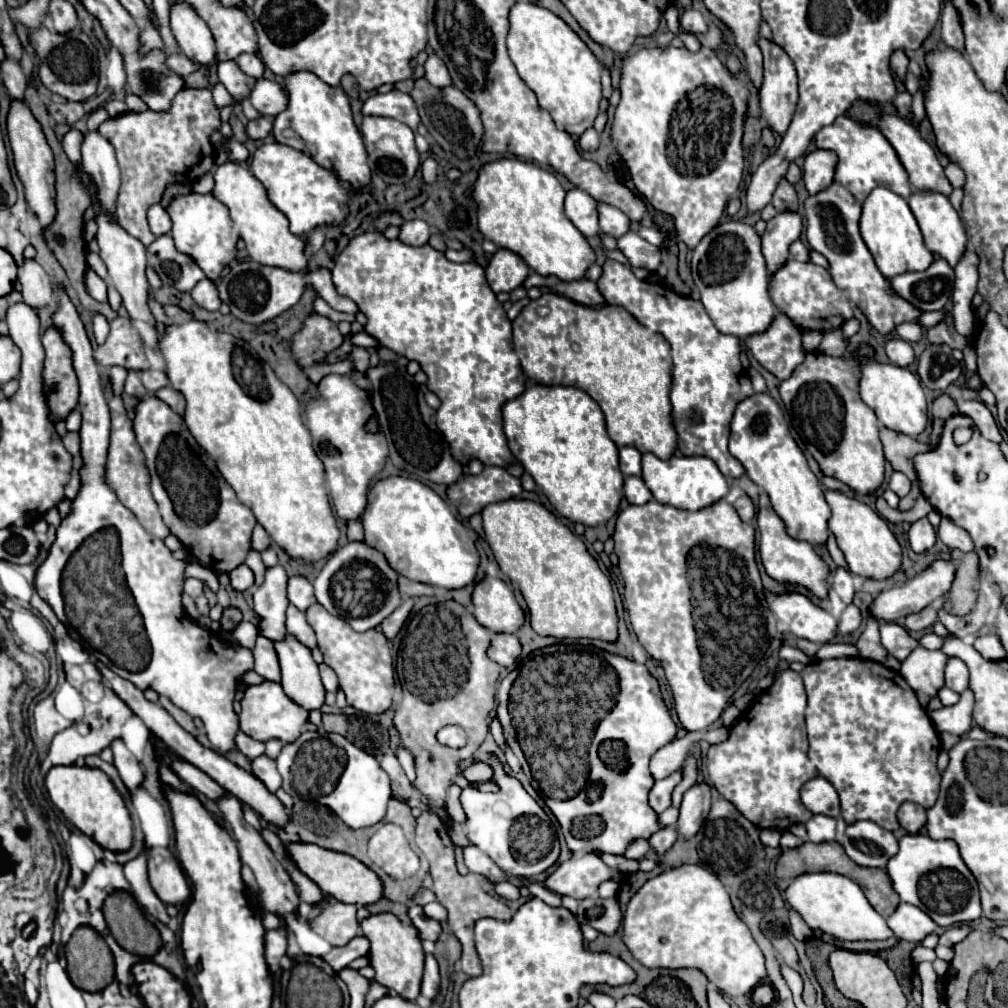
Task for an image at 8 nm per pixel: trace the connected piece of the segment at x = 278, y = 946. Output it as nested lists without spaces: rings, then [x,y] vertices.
[[[282,928],[278,930],[268,930],[266,936],[264,936],[264,942],[266,942],[266,962],[270,966],[272,972],[276,972],[280,968],[280,958],[282,954],[286,952],[286,934]]]

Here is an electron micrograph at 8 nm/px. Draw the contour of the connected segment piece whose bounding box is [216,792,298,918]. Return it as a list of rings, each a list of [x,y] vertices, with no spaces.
[[[224,792],[224,796],[220,800],[216,800],[216,806],[218,806],[218,812],[222,814],[224,822],[230,824],[230,834],[234,836],[234,840],[238,842],[238,850],[240,850],[240,858],[246,866],[252,868],[254,876],[256,876],[256,882],[260,886],[260,898],[262,898],[262,906],[268,910],[268,912],[274,912],[278,914],[280,918],[288,916],[288,914],[296,914],[298,912],[298,892],[296,892],[296,886],[292,884],[286,868],[280,864],[280,860],[272,854],[272,850],[268,848],[268,844],[262,840],[260,832],[256,832],[252,826],[246,824],[244,820],[244,802],[242,800],[236,800],[236,796],[232,796],[230,792]]]

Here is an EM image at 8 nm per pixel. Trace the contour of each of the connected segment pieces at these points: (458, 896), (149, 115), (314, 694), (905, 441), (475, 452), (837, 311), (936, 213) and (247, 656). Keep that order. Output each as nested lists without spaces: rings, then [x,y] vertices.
[[[420,804],[422,814],[416,818],[416,844],[422,850],[422,854],[430,862],[430,874],[434,880],[434,894],[436,900],[448,910],[448,928],[454,932],[454,936],[462,944],[462,956],[460,956],[460,970],[468,976],[480,976],[482,966],[474,948],[474,922],[478,918],[496,918],[496,920],[510,920],[512,910],[496,896],[484,892],[482,882],[478,878],[466,878],[460,876],[454,864],[454,842],[448,836],[448,824],[428,806]]]
[[[208,88],[180,90],[168,112],[126,112],[108,118],[98,132],[116,148],[116,158],[122,170],[122,184],[116,200],[116,216],[120,226],[142,244],[152,244],[156,236],[148,228],[146,212],[152,204],[160,204],[162,194],[172,184],[192,184],[214,168],[216,148],[212,144],[214,130],[220,130],[220,110]]]
[[[286,634],[284,640],[274,642],[282,670],[284,692],[306,710],[316,710],[324,704],[324,686],[320,682],[318,664],[314,662],[310,648]]]
[[[884,426],[880,428],[880,442],[884,446],[886,460],[892,462],[892,468],[904,472],[910,480],[914,480],[916,470],[914,470],[912,458],[918,452],[926,452],[928,444],[922,444],[912,436],[904,436],[902,432],[892,432],[890,428],[884,428]]]
[[[366,232],[352,238],[342,250],[332,268],[332,282],[340,296],[354,300],[358,310],[368,316],[364,330],[378,338],[380,346],[420,362],[428,376],[428,388],[442,400],[436,424],[456,460],[466,464],[478,458],[484,466],[502,468],[516,462],[502,430],[502,406],[526,390],[526,378],[512,348],[512,324],[476,262],[454,264],[430,244],[416,248],[400,240],[388,240],[382,232]]]
[[[788,258],[782,268],[778,268],[774,274],[768,274],[768,292],[776,310],[788,316],[790,322],[800,330],[830,332],[840,328],[846,320],[854,316],[852,304],[836,288],[830,272],[812,262],[798,262]]]
[[[916,192],[908,198],[908,206],[910,206],[912,214],[916,216],[916,220],[920,224],[926,248],[932,254],[944,258],[950,266],[956,266],[966,252],[968,236],[966,236],[966,230],[964,230],[964,224],[960,220],[960,216],[954,210],[954,206],[950,204],[950,200],[942,194],[934,194],[934,192]]]
[[[58,284],[54,298],[58,308],[52,314],[52,326],[62,334],[64,342],[72,350],[72,366],[80,382],[80,404],[78,404],[78,410],[82,412],[82,428],[80,428],[82,452],[80,454],[84,458],[84,468],[80,472],[82,488],[72,502],[72,512],[66,518],[62,518],[62,524],[58,526],[58,532],[56,532],[56,542],[52,544],[46,562],[36,572],[36,590],[50,604],[56,616],[64,624],[68,624],[68,618],[64,612],[64,598],[60,594],[60,574],[66,566],[66,560],[84,542],[84,538],[88,538],[90,534],[106,526],[114,526],[120,536],[120,554],[122,554],[122,568],[126,572],[126,582],[142,614],[144,628],[150,640],[150,660],[146,670],[128,672],[116,666],[102,652],[94,652],[94,656],[102,660],[118,676],[134,682],[140,690],[152,688],[158,694],[168,696],[178,708],[186,710],[190,716],[198,716],[206,726],[206,734],[212,746],[218,752],[232,752],[236,750],[234,738],[240,732],[240,722],[238,722],[238,714],[232,708],[232,700],[234,700],[238,680],[242,678],[246,670],[254,666],[252,652],[236,644],[226,644],[216,634],[212,634],[206,628],[200,628],[194,620],[190,620],[190,616],[184,614],[182,576],[184,576],[186,562],[176,560],[162,540],[152,538],[140,526],[136,516],[126,506],[122,506],[116,494],[106,486],[104,460],[108,454],[110,412],[102,392],[98,364],[94,360],[94,350],[88,340],[86,328],[80,320],[80,314],[62,284]]]

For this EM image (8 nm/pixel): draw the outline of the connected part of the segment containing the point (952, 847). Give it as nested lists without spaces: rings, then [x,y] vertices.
[[[904,834],[898,842],[900,850],[892,860],[888,860],[886,872],[900,900],[918,906],[944,928],[960,922],[972,922],[982,916],[978,884],[960,858],[954,840],[932,840],[926,834]]]

